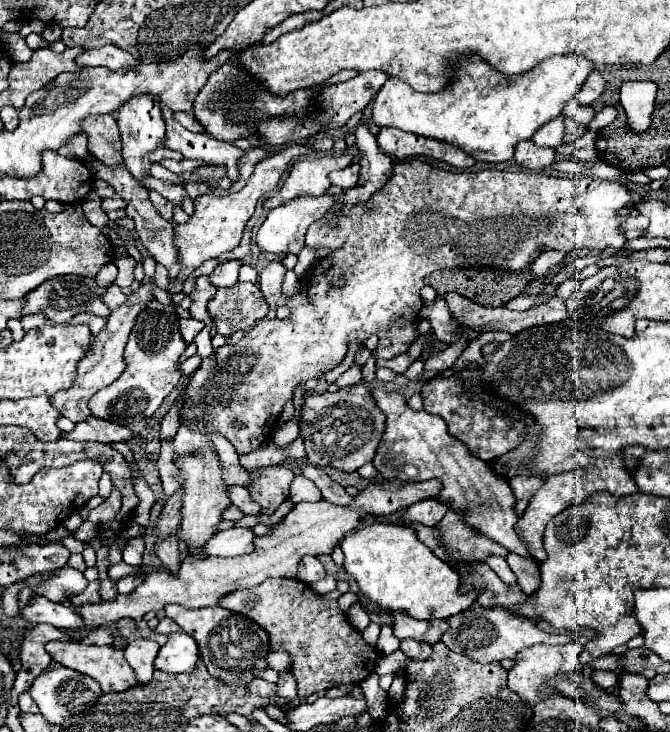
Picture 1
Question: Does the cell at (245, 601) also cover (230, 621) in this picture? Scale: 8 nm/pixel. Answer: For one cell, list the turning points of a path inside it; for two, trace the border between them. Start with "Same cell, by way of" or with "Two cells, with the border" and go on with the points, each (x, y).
Two cells, with the border (219, 605), (237, 612), (237, 614), (246, 616), (255, 624), (261, 626), (269, 635), (270, 651)

